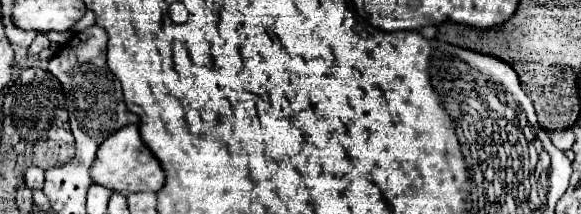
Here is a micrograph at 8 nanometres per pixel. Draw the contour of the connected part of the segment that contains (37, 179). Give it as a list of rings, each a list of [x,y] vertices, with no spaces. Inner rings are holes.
[[[29,167],[25,171],[25,183],[27,187],[31,189],[37,189],[37,187],[43,187],[43,171],[39,167]]]

